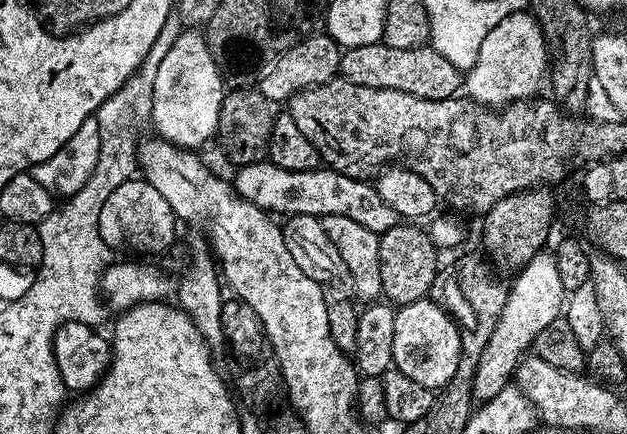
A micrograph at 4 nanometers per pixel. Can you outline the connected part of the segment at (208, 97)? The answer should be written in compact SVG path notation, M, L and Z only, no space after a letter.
M182 30L172 50L160 62L152 86L148 113L159 137L187 150L201 149L205 140L213 141L218 130L218 115L224 95L223 73L206 45L205 35L198 30Z

